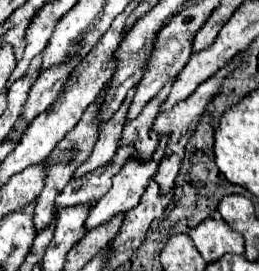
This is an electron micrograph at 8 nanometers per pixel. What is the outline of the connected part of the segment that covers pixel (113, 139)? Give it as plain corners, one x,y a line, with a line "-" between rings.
130,89
130,95
126,95
122,107
120,107
120,109
112,115
112,119
106,121
104,127
100,129
98,143
94,145
92,155
76,169
76,177
78,177
78,175
86,175
88,171
94,171
94,169
102,167
104,163
108,163
108,161
114,157
114,153
116,153
116,149
118,149
118,139
122,137
122,127
124,127
124,123
126,123
126,115
128,115
128,107
130,107
132,99
134,99
134,91

